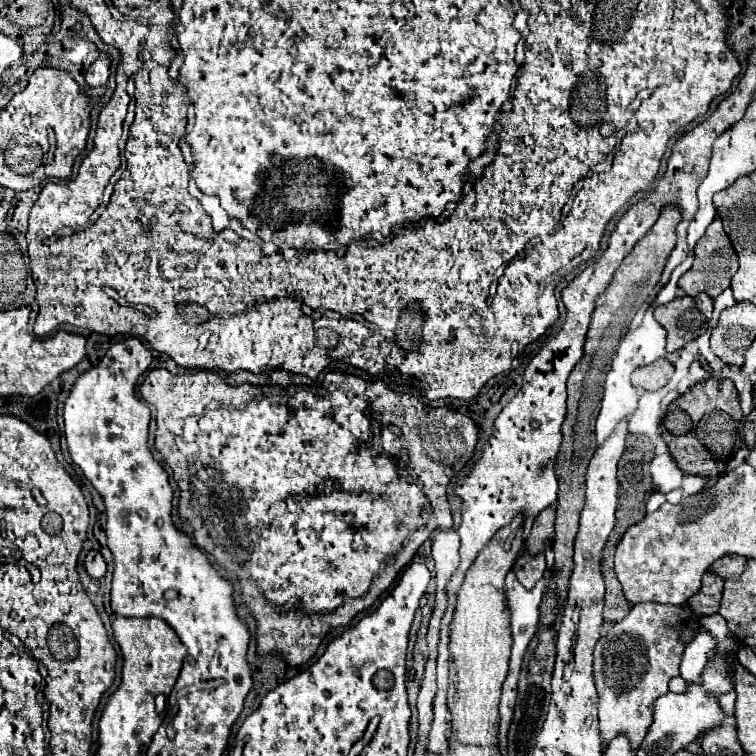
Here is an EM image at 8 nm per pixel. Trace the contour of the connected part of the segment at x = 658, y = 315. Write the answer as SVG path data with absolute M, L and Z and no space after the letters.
M700 293L696 297L684 295L666 305L658 305L654 309L654 319L668 331L666 351L678 351L688 341L706 333L712 311L714 299L706 293Z

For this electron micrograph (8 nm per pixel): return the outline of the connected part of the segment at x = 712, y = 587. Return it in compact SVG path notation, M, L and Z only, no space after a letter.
M708 571L702 577L702 587L696 595L692 595L687 601L694 615L713 615L717 613L722 598L722 587L724 581L722 577L716 577L716 573Z

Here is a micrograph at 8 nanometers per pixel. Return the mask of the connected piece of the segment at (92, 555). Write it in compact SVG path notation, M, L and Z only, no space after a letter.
M90 551L86 555L84 567L86 567L88 575L94 577L94 579L98 579L98 577L102 577L106 573L106 563L104 563L104 559L102 559L102 555L98 551Z

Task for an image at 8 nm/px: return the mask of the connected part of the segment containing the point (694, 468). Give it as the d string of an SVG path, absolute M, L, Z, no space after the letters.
M710 377L706 381L696 383L684 395L680 395L674 405L690 415L694 427L682 437L662 435L670 449L670 455L686 475L698 475L708 481L722 477L728 461L736 451L736 439L740 435L736 429L740 425L738 421L742 417L742 411L740 411L740 401L734 383L730 379Z

